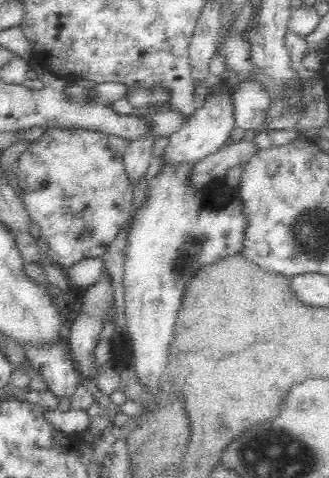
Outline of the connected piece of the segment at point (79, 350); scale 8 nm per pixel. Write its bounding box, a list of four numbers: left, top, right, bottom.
[70,269,114,378]

